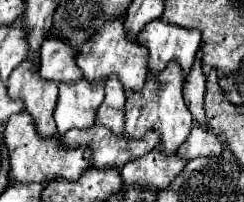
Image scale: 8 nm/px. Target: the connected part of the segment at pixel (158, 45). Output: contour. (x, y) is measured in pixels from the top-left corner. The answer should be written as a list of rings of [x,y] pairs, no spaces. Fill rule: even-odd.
[[[155,19],[137,37],[137,43],[149,51],[147,67],[151,75],[161,73],[169,63],[177,63],[183,75],[189,75],[201,43],[199,29],[183,29]]]

